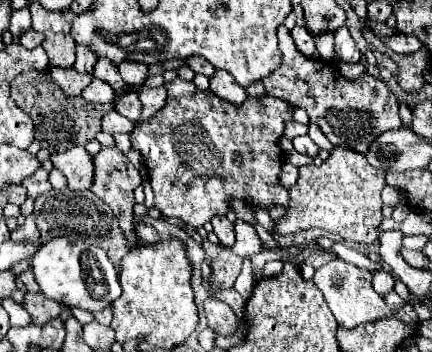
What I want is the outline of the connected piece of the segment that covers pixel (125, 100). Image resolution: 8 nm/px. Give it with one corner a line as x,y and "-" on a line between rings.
130,90
128,94
116,98
116,106
114,106
114,110
116,110
118,114
126,116
126,118
132,120
132,122
138,122
138,118
140,118
140,110
142,110
140,100
138,100
138,94
136,94
134,90

